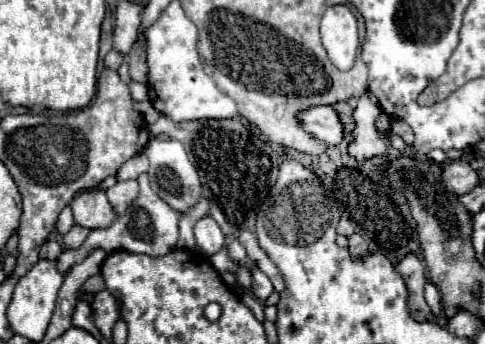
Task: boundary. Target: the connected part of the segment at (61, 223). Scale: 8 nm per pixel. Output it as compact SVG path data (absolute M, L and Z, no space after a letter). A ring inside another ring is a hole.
M66 206L66 208L60 212L60 216L58 216L56 228L58 228L58 232L60 232L60 234L66 234L72 226L74 226L74 220L72 220L72 210L70 210L70 206Z

